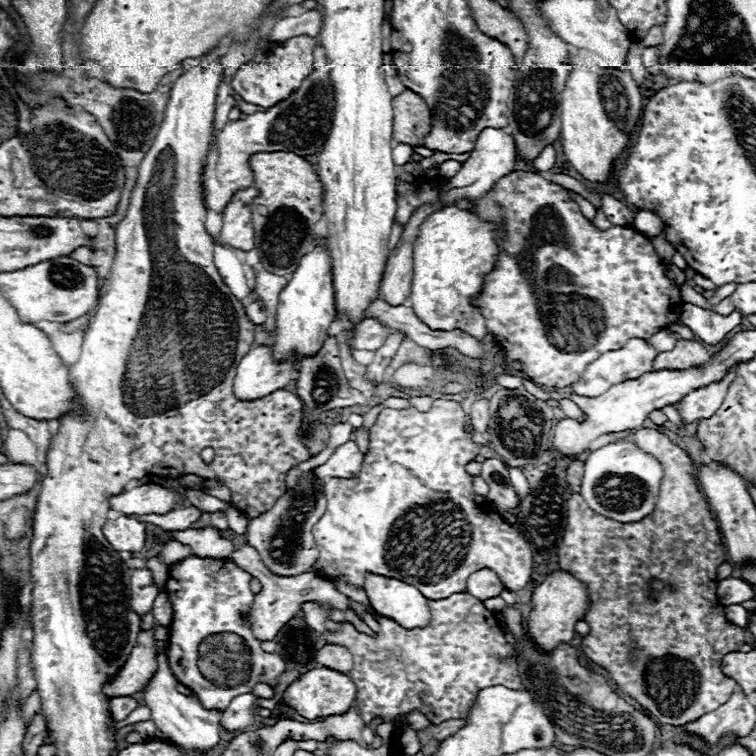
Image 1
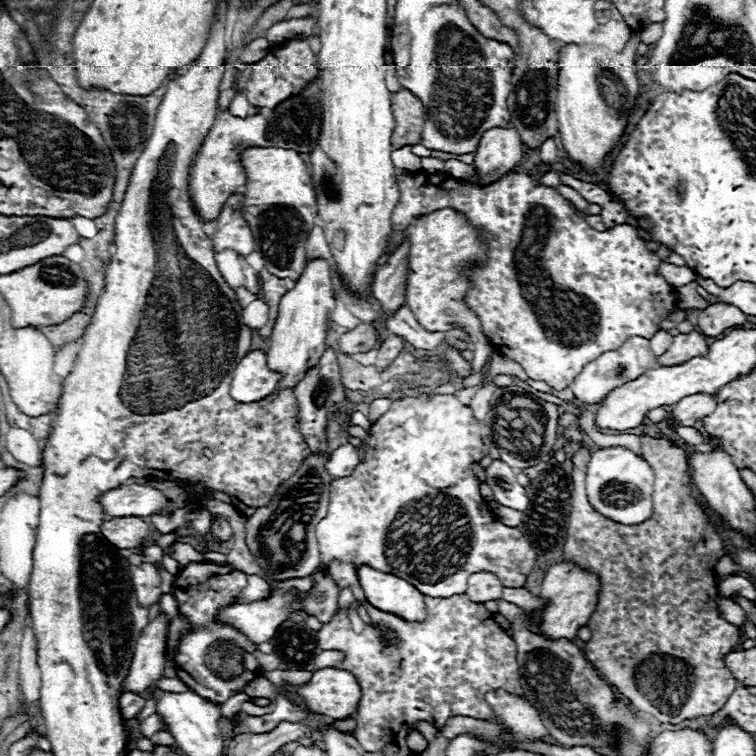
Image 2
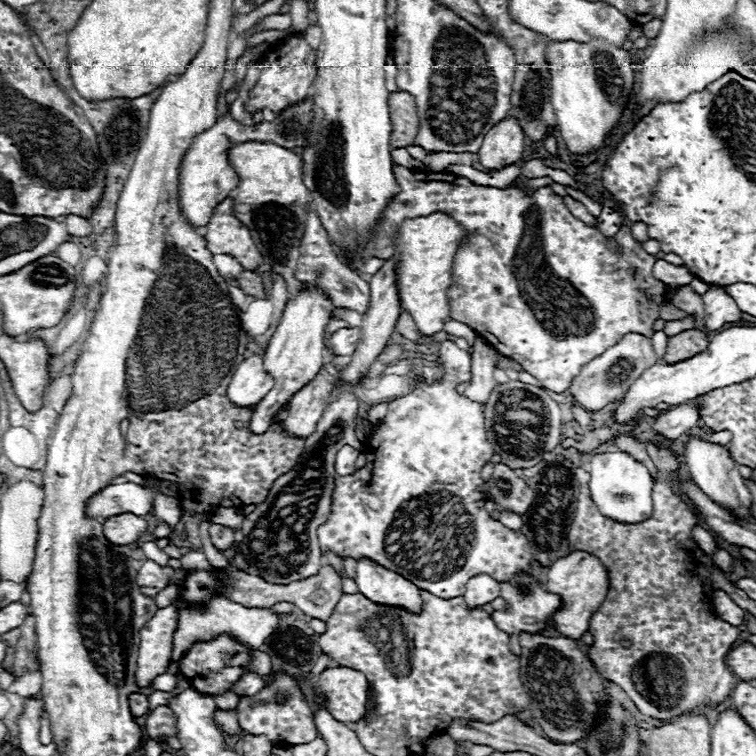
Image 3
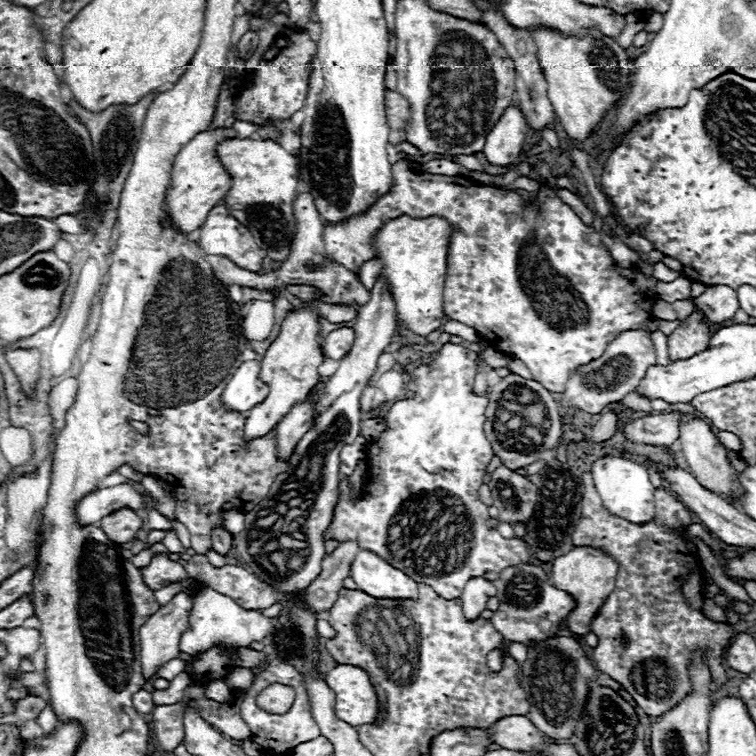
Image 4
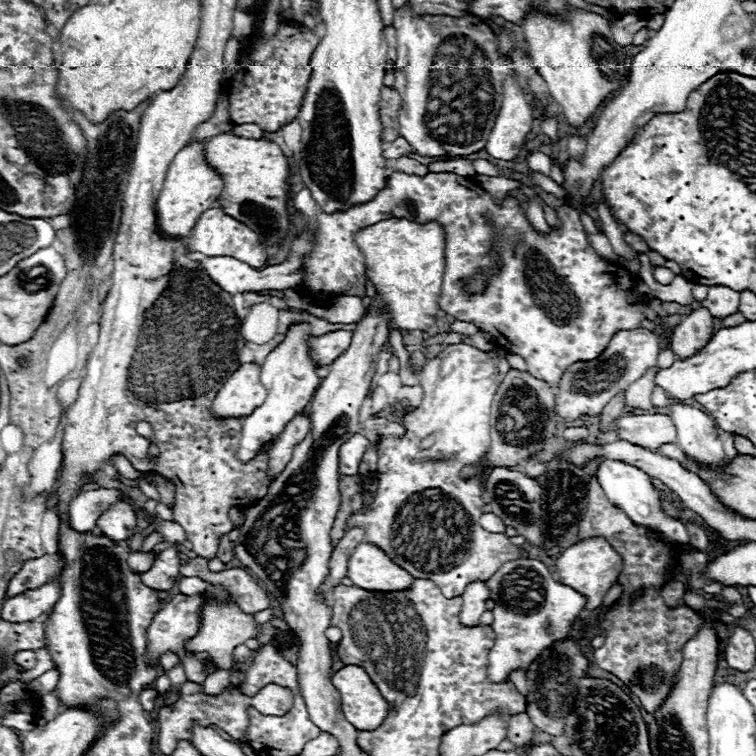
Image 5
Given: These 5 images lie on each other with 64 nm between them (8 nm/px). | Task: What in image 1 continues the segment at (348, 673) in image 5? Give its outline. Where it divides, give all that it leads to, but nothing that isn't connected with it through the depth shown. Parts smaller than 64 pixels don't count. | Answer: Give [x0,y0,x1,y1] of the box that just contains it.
[282,668,356,720]

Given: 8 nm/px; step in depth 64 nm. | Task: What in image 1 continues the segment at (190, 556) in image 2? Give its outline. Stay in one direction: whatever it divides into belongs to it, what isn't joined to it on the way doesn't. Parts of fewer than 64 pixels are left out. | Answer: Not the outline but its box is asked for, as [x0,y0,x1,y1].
[156,540,194,564]

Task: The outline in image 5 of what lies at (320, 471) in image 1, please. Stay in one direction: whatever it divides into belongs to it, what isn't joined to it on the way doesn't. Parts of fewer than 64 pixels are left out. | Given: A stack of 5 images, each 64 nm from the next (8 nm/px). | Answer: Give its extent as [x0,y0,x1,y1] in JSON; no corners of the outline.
[340,434,368,476]

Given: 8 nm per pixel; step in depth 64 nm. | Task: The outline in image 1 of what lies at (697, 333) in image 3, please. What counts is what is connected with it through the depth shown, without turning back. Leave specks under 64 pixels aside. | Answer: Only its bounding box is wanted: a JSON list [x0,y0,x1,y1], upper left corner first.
[654,338,710,370]

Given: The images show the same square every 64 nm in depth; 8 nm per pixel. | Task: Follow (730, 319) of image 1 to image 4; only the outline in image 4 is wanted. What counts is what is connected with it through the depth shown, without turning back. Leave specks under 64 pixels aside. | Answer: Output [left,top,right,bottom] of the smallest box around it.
[694,286,738,324]

